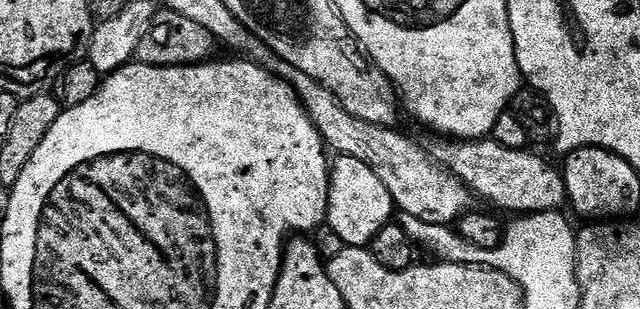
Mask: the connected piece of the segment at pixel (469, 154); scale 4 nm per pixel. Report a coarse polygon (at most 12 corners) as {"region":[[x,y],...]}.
{"region":[[491,138],[437,139],[430,155],[493,209],[554,212],[559,167]]}

